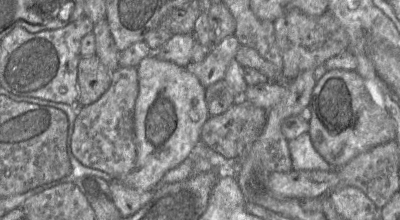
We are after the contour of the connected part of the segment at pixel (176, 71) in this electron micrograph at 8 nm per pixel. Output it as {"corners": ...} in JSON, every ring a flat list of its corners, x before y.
{"corners":[[151,54,142,59,136,69,139,83,134,109,136,163,134,170,122,179,122,183,139,191,153,191,169,170,190,157,193,148,200,141,202,126,210,115,205,100,205,87,186,67]]}

